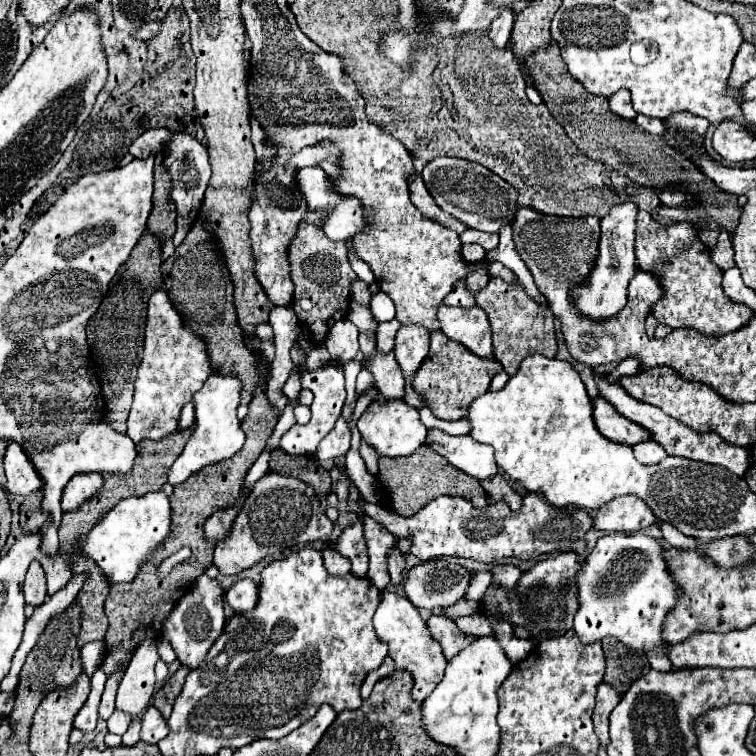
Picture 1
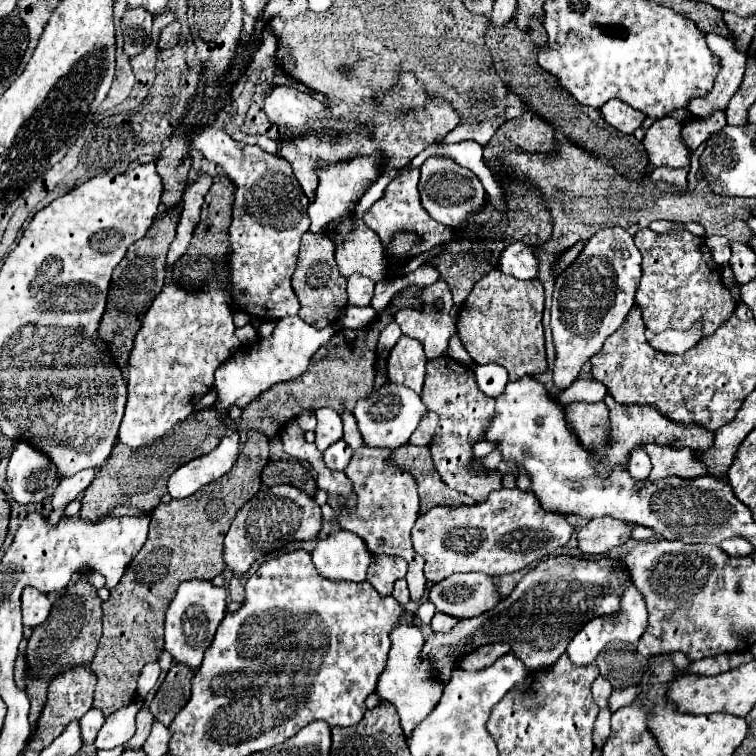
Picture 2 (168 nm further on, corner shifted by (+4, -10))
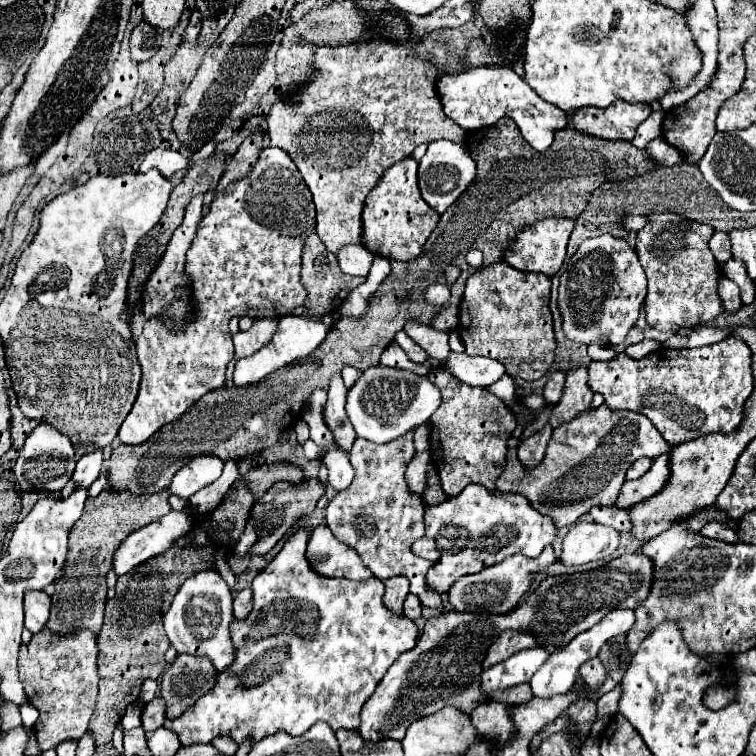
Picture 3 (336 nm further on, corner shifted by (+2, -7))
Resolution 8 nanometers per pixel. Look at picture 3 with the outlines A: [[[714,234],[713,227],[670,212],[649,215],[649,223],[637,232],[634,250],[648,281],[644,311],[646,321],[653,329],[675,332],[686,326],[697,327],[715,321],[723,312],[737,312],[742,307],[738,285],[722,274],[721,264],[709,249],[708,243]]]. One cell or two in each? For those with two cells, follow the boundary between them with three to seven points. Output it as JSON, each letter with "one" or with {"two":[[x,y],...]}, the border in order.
{"A":{"two":[[723,275],[718,280],[717,292],[726,311]]}}

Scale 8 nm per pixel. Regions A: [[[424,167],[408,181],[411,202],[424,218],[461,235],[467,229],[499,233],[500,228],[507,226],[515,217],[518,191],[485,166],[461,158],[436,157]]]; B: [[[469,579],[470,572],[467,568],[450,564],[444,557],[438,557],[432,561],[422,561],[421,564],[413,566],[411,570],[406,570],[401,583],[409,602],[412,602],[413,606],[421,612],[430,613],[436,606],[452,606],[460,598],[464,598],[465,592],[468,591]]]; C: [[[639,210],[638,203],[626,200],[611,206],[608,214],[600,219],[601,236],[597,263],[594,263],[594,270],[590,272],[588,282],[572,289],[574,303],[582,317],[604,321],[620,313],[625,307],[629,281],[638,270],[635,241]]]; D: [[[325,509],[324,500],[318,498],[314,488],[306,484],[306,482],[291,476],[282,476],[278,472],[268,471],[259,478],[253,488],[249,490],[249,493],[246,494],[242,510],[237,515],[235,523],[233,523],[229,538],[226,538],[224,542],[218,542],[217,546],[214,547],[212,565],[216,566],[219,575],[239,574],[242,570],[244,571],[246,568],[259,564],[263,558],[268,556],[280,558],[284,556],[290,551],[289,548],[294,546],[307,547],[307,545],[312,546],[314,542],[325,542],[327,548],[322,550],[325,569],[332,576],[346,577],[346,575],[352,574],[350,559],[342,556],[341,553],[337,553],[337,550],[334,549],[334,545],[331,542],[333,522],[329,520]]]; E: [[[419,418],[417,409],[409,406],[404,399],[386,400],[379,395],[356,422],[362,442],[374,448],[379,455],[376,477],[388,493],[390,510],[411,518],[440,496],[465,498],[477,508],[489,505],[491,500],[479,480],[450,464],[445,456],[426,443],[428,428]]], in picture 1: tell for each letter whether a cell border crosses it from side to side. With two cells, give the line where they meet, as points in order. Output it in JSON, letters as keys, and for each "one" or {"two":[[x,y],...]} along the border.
{"A":{"two":[[420,172],[424,186],[433,200],[445,212],[456,217],[467,228]]},"B":"one","C":"one","D":"one","E":{"two":[[425,443],[419,445],[406,455],[397,457],[379,455]]}}

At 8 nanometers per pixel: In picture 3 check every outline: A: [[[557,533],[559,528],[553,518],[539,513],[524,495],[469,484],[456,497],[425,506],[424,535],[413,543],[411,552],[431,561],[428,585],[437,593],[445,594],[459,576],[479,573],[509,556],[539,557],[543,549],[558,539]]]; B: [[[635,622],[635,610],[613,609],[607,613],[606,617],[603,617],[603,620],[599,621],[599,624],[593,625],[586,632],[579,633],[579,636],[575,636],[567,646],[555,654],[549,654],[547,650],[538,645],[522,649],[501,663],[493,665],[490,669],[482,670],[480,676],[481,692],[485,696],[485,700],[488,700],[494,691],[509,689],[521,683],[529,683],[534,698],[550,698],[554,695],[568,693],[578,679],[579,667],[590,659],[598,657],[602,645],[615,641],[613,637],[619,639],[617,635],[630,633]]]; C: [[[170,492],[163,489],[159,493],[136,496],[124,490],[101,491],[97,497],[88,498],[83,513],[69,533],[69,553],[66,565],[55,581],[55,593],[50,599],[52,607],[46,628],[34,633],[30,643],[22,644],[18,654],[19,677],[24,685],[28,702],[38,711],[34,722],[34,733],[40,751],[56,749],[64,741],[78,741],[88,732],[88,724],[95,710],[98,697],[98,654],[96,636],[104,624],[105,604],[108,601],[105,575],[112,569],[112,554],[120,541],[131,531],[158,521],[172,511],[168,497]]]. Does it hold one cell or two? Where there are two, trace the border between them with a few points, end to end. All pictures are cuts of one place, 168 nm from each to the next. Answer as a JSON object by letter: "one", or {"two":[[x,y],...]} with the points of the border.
{"A":"one","B":{"two":[[549,654],[532,674],[528,680],[529,682]]},"C":{"two":[[45,629],[57,635],[69,635],[77,631],[87,630],[95,636]]}}

